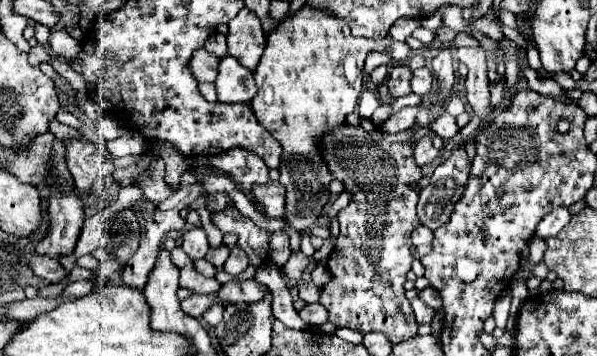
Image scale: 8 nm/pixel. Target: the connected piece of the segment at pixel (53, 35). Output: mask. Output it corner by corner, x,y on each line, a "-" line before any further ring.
52,30
50,32
50,46
56,52
56,56
62,56
66,60
76,60
82,52
82,42
74,40
66,30

